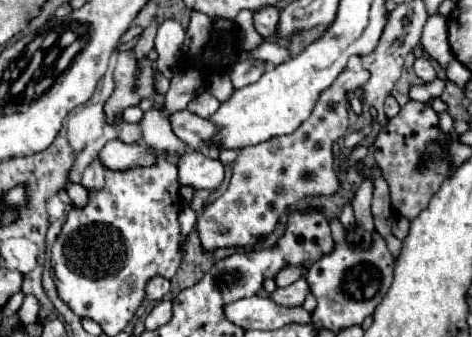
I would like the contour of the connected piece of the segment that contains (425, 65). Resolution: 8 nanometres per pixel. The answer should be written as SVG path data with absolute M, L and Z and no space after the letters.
M418 57L418 59L416 59L414 71L416 71L416 75L418 75L422 81L432 81L432 79L436 77L436 71L434 71L430 59L426 59L426 57Z

